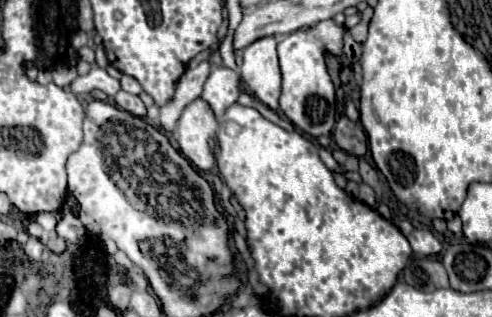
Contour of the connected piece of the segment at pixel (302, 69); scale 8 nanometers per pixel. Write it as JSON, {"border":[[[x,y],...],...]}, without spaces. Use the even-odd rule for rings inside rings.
{"border":[[[327,19],[307,31],[295,31],[291,35],[285,35],[277,45],[283,75],[283,93],[279,101],[281,111],[305,135],[329,135],[335,125],[335,87],[327,73],[323,55],[325,51],[341,55],[341,37],[343,27],[339,27],[333,19]]]}

